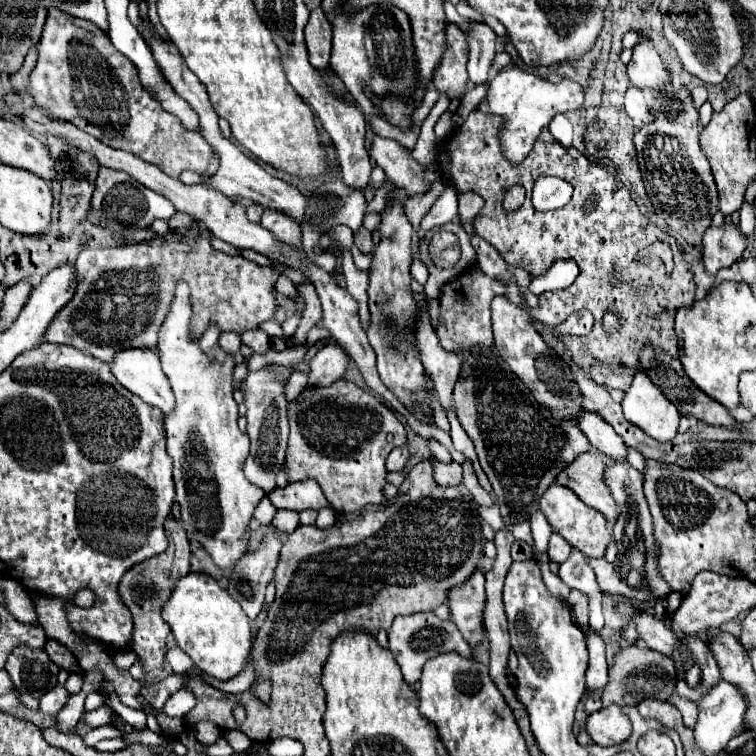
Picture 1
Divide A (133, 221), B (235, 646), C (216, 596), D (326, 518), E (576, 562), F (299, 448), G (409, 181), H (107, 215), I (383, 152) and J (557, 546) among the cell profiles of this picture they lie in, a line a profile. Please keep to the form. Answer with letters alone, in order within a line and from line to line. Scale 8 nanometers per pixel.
A H
B C
D
E
F
G I
J

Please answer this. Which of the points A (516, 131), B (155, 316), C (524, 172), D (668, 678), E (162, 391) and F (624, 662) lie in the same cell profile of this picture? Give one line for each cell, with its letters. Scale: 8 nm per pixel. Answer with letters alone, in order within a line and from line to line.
A
B
C
D F
E

